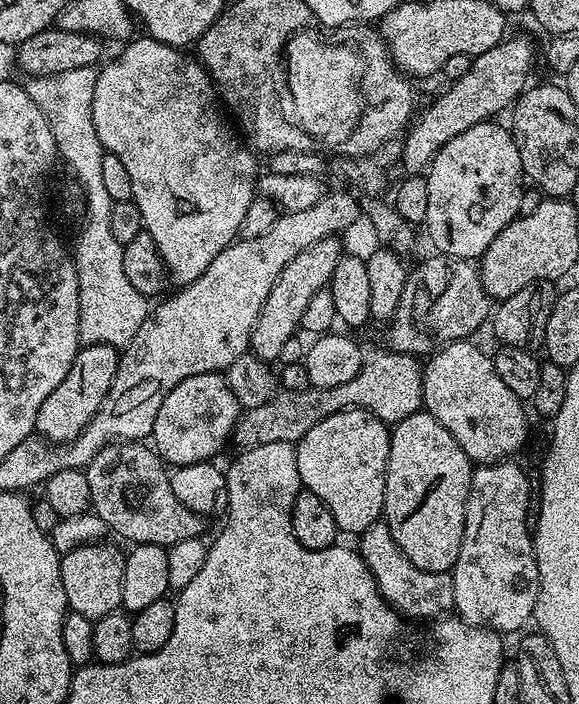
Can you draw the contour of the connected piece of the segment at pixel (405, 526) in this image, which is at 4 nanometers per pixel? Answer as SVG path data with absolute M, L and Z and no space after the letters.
M421 410L410 414L410 418L402 418L391 429L383 519L390 526L390 534L394 534L394 542L398 542L402 554L406 554L414 566L431 572L451 573L462 546L464 511L473 471L473 461L468 459L462 446L454 442L450 430L428 412Z

